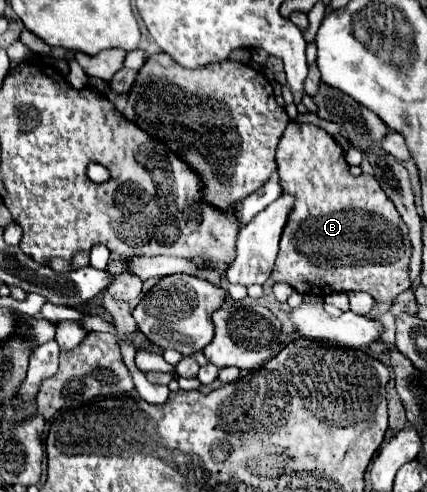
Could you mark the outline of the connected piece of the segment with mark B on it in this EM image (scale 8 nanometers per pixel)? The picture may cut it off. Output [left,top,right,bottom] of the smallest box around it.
[273,122,411,302]

